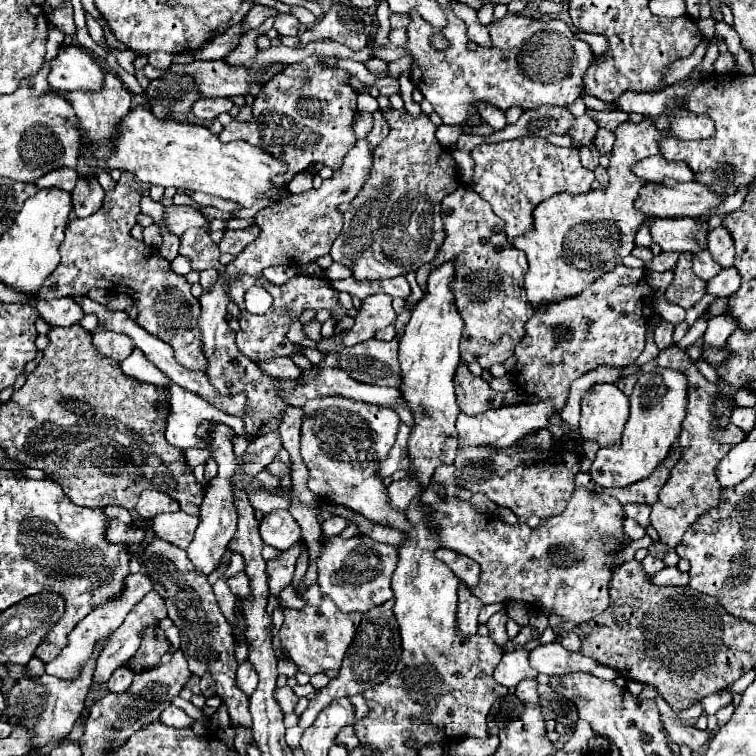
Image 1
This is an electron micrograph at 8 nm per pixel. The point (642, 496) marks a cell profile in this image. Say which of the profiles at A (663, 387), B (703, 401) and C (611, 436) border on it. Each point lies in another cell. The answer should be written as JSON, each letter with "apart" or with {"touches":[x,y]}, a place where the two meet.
{"A":{"touches":[639,479]},"B":{"touches":[668,475]},"C":"apart"}

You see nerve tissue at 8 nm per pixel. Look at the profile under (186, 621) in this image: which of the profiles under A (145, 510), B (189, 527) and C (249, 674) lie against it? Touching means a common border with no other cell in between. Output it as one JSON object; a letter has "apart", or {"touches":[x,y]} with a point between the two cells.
{"A":"apart","B":{"touches":[169,542]},"C":{"touches":[238,684]}}

